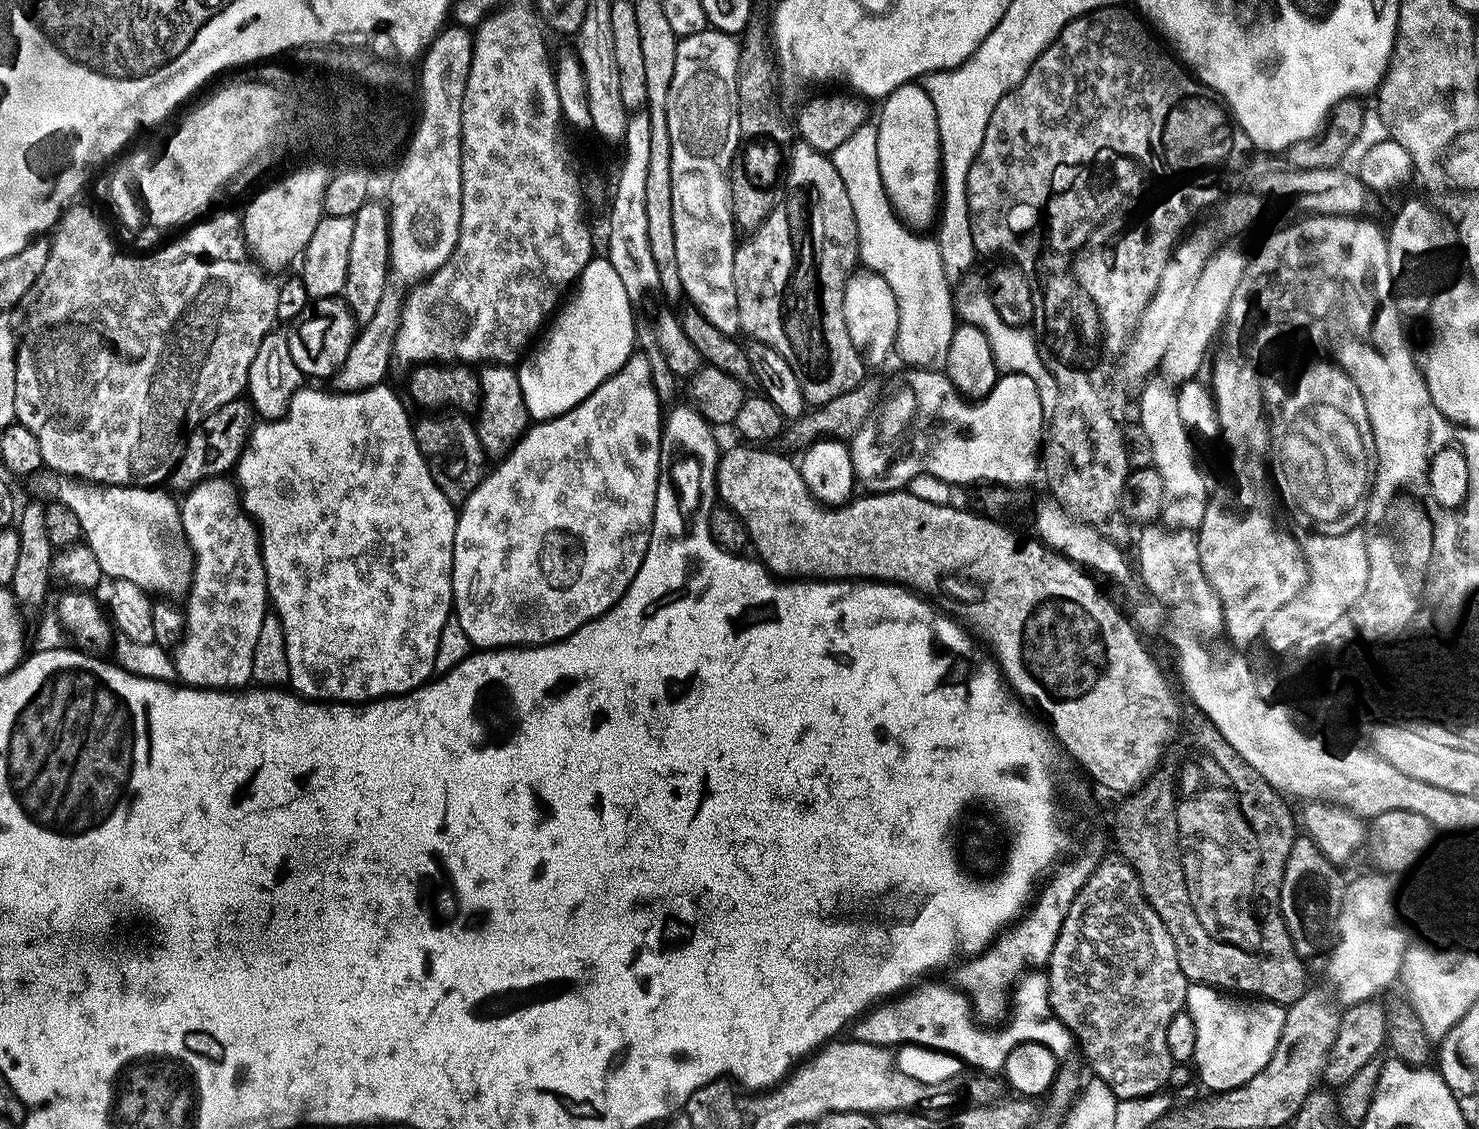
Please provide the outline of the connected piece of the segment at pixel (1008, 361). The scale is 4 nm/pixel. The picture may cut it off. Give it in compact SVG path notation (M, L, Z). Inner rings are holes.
M969 274L962 279L954 290L954 303L957 317L963 322L978 327L990 342L993 360L999 373L1026 374L1027 377L1034 378L1038 386L1039 396L1042 398L1043 406L1046 410L1053 409L1056 399L1061 394L1061 388L1057 386L1056 379L1049 371L1045 362L1041 347L1031 336L1025 327L1012 327L1000 318L992 299L989 289L977 274ZM1042 353L1042 356L1040 354Z

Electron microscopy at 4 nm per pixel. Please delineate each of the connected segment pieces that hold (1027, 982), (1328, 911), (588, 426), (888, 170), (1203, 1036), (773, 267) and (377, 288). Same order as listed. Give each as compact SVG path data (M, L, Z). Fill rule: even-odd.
M1028 970L1019 977L1010 996L1012 1017L1008 1025L997 1032L987 1032L984 1029L987 1027L978 1023L967 996L950 986L943 988L940 984L923 984L913 986L891 1002L881 1002L865 1012L851 1025L851 1035L880 1047L920 1044L936 1052L947 1053L957 1061L965 1060L970 1067L980 1072L996 1073L1003 1069L1010 1050L1019 1044L1038 1042L1050 1049L1057 1058L1067 1057L1067 1052L1074 1048L1072 1033L1060 1019L1052 1015L1052 1007L1048 1004L1048 977L1043 971Z
M1298 838L1292 844L1290 854L1286 858L1286 870L1282 878L1282 890L1280 891L1280 913L1284 919L1284 924L1288 927L1288 933L1292 935L1292 949L1301 958L1307 956L1320 956L1331 953L1332 947L1336 944L1336 924L1340 920L1342 910L1342 898L1346 887L1345 877L1340 877L1341 869L1337 865L1329 862L1322 850L1313 840Z
M633 354L598 390L594 390L581 404L574 406L566 414L555 416L552 420L541 420L533 423L514 444L510 451L499 461L496 469L485 475L480 485L469 494L463 504L459 505L456 514L456 529L454 530L454 566L452 567L452 607L454 619L466 630L466 638L470 638L473 646L480 650L489 648L507 648L509 646L535 646L538 644L553 644L565 640L574 630L578 630L586 622L596 620L604 612L608 612L624 596L624 591L630 586L634 574L642 566L642 558L646 558L646 546L652 533L654 518L654 502L660 477L660 434L662 431L662 405L658 394L652 385L650 363L641 354ZM548 528L568 528L568 532L576 532L580 540L584 540L584 568L580 573L580 582L568 593L547 592L542 585L544 580L537 575L537 552L539 552L540 536L548 532ZM532 584L540 588L536 592L536 608L540 608L540 616L544 620L528 620L528 608L532 608Z
M919 83L900 84L888 96L883 97L880 120L876 124L878 134L878 170L882 174L882 186L890 198L897 216L916 230L924 230L938 216L940 194L940 139L938 118L934 114L934 102Z
M1193 983L1187 990L1185 1011L1188 1011L1195 1024L1197 1037L1192 1062L1193 1065L1196 1064L1196 1072L1200 1075L1199 1083L1204 1083L1209 1088L1207 1091L1212 1094L1234 1090L1264 1069L1266 1062L1270 1062L1270 1054L1274 1054L1274 1046L1278 1046L1285 1013L1281 1005L1274 1004L1271 1000L1237 998L1223 994L1217 988Z
M796 142L796 145L792 149L787 149L786 152L786 171L782 176L782 184L784 180L784 197L777 199L768 213L768 217L763 220L760 225L754 229L752 232L747 233L745 242L737 243L736 253L734 254L734 294L738 298L738 322L740 323L740 332L743 335L748 335L755 343L765 344L770 346L774 350L778 350L778 354L782 354L782 358L786 358L786 362L790 362L790 370L794 370L794 378L798 378L798 386L802 386L802 394L804 395L805 401L809 405L819 406L830 402L831 399L837 398L840 394L846 394L847 391L858 386L866 377L866 361L860 357L860 349L854 346L854 342L850 342L850 330L846 330L846 318L844 317L844 291L848 285L848 278L850 273L857 267L858 261L860 259L860 239L858 238L858 226L856 225L856 219L854 218L854 206L850 206L850 194L846 194L846 185L842 183L842 174L838 174L838 170L834 170L834 162L832 161L831 155L814 150L814 146L805 144L803 142Z
M369 198L352 217L354 234L350 238L350 259L346 265L346 282L342 299L352 311L357 325L363 326L374 318L378 302L389 291L390 269L388 267L388 210L383 203Z

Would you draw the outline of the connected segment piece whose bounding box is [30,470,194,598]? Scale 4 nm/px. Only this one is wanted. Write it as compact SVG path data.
M41 470L31 477L30 484L32 484L31 495L36 498L43 498L48 502L55 502L58 504L64 504L65 507L71 512L71 517L76 519L80 524L80 530L82 533L83 543L93 551L95 558L98 560L98 564L101 567L103 575L108 578L124 578L126 582L134 582L140 588L148 594L159 594L164 598L176 598L172 596L183 597L187 593L188 589L192 587L192 565L193 559L187 552L186 541L180 530L180 505L174 499L171 500L167 491L159 492L161 489L156 486L133 486L131 484L116 485L116 484L93 484L91 482L81 482L79 479L71 476L61 476L59 471L56 470Z

